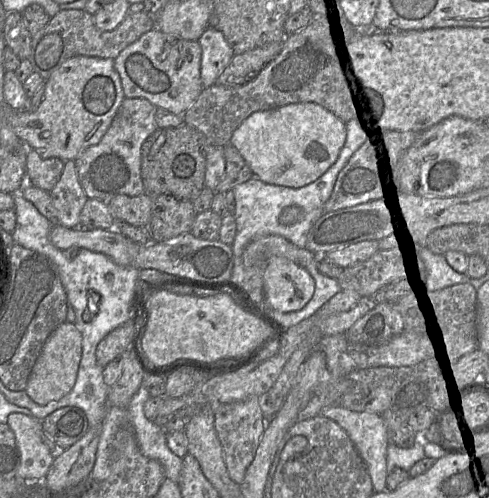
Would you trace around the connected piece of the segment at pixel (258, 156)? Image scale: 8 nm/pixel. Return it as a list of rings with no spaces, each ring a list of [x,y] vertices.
[[[298,102],[290,103],[275,109],[257,111],[252,113],[233,132],[232,137],[230,139],[230,144],[242,155],[248,166],[251,168],[254,176],[257,177],[258,179],[268,184],[300,188],[317,180],[336,162],[340,150],[343,147],[345,141],[346,141],[345,123],[333,112],[314,102]]]

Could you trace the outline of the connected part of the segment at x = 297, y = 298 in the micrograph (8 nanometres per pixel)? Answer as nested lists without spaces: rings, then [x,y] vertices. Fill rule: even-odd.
[[[269,258],[264,275],[265,306],[280,312],[303,309],[315,292],[315,280],[308,270],[288,258]]]

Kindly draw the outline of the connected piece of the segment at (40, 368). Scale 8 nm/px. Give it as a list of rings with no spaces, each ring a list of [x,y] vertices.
[[[63,322],[48,336],[30,372],[25,392],[37,404],[60,400],[73,388],[82,357],[82,334],[70,322]]]

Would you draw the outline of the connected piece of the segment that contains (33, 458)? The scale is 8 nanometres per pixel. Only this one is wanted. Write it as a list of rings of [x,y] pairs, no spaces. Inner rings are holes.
[[[11,413],[7,424],[14,433],[20,455],[17,477],[42,482],[55,458],[55,453],[42,440],[42,420]]]

